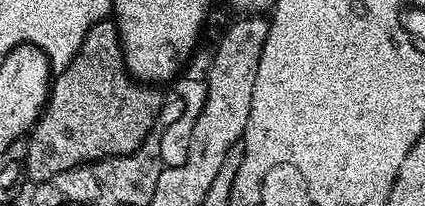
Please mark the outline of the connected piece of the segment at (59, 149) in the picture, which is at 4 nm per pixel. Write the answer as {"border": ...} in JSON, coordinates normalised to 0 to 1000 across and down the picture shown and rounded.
{"border":[[[273,102],[226,107],[202,155],[195,214],[167,311],[158,311],[122,383],[106,529],[64,655],[59,835],[66,879],[73,874],[78,893],[108,883],[120,874],[120,854],[139,854],[139,835],[158,835],[179,806],[318,738],[346,680],[346,660],[362,646],[379,515],[393,490],[391,461],[379,461],[369,437],[376,432],[367,413],[325,398],[304,354],[285,248]]]}

